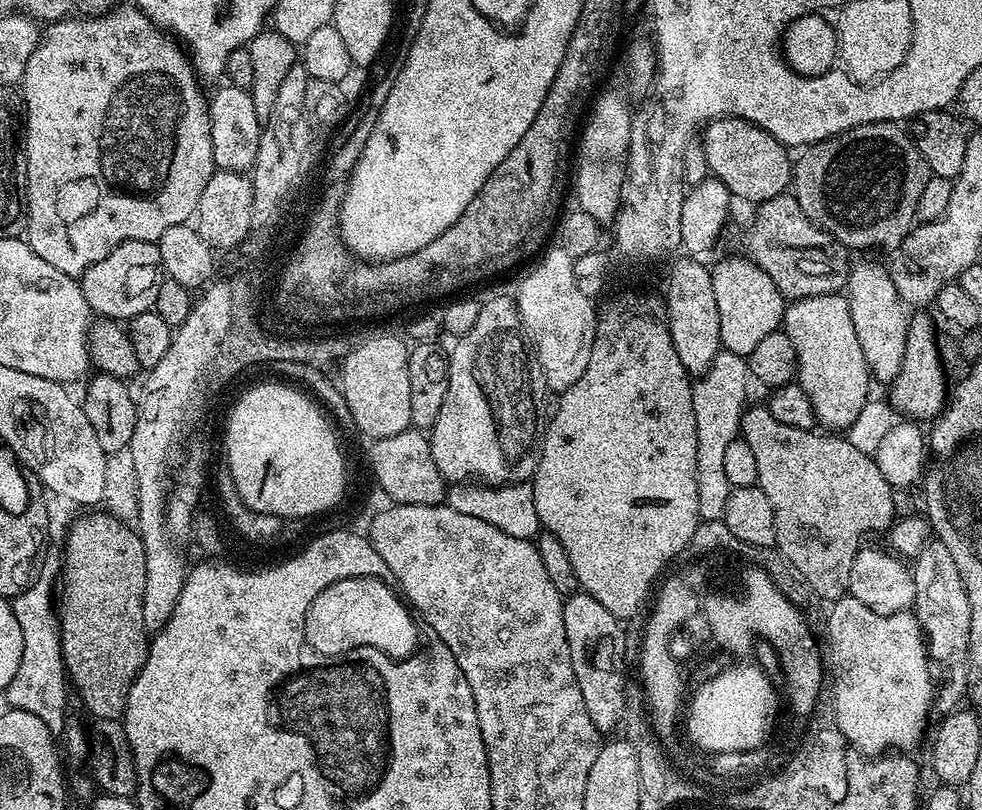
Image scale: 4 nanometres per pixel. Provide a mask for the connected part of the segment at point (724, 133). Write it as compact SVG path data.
M737 116L710 120L703 132L702 147L706 154L708 171L728 187L737 201L749 200L752 206L759 206L764 201L785 195L789 191L793 161L790 156L788 160L789 149L780 144L778 138Z

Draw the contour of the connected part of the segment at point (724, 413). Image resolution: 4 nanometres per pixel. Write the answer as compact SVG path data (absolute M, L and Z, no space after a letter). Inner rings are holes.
M720 351L703 376L695 381L692 389L694 422L698 426L698 510L701 521L723 520L724 507L733 486L726 482L725 455L730 442L740 436L740 419L744 414L748 396L748 361L733 352Z

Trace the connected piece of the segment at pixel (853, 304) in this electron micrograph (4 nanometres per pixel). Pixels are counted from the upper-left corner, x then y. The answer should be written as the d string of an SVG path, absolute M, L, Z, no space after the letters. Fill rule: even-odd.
M864 260L861 264L853 263L851 265L846 285L850 316L854 322L854 331L858 334L858 343L862 346L862 358L866 358L871 375L875 379L877 376L884 382L891 382L902 366L902 358L906 354L906 334L910 319L909 313L904 313L906 305L901 300L892 278L893 273L887 272L882 265L875 264L872 260Z

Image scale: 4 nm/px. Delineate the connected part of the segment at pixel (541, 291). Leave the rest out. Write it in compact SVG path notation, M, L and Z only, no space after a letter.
M559 246L552 247L543 253L544 261L521 282L520 289L514 292L514 299L523 331L534 349L535 363L536 360L540 363L540 372L544 375L545 386L550 391L556 392L555 394L562 394L570 386L574 386L578 378L582 378L586 370L586 362L590 362L590 350L594 346L596 337L597 309L590 297L582 294L582 290L578 290L578 282L574 282L573 257L568 256Z

